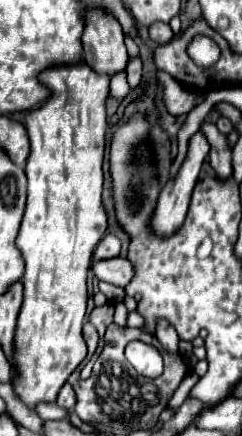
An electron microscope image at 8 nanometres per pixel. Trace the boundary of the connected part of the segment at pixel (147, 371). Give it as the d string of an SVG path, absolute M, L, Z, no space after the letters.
M134 340L126 346L126 358L136 368L138 374L148 378L158 378L162 374L162 356L156 346L142 340Z

